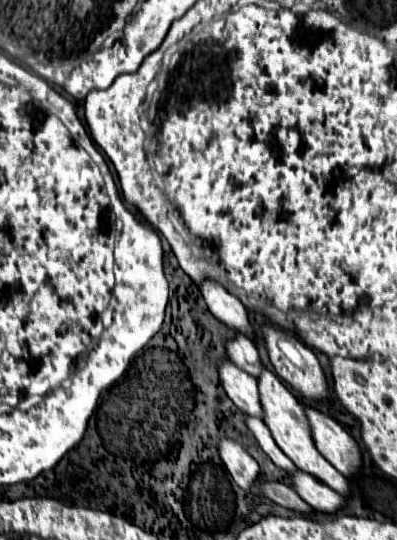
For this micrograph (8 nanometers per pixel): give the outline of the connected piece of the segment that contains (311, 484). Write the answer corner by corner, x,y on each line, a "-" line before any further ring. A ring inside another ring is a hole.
295,472
291,476
293,488
295,492
317,512
323,514
335,514
339,508
343,508
345,498
339,496
337,492
333,492
329,486
325,486
323,482
319,482
317,478
313,478
311,474
305,472

